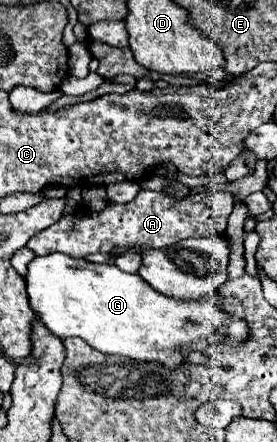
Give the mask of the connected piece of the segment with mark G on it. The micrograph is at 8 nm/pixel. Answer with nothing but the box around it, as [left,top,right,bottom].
[26,253,246,367]

